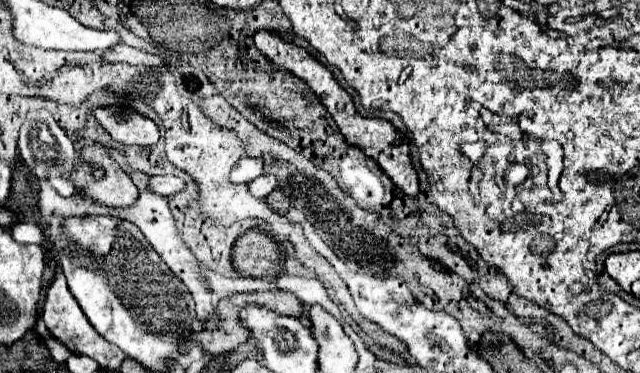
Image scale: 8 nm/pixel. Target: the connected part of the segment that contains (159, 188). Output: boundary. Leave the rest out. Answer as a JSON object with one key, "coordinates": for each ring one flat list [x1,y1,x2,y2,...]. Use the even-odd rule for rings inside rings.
{"coordinates":[[162,175,162,177,148,177,148,189,156,195,170,197,176,191,184,189,184,181,174,177,174,175]]}

